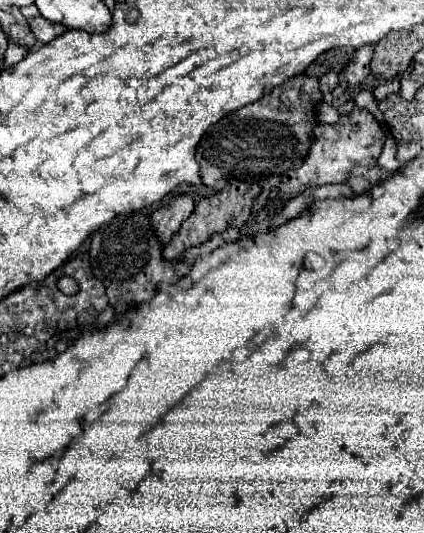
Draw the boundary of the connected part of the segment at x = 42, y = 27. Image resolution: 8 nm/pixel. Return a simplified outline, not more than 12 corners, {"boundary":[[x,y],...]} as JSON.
{"boundary":[[44,17],[30,19],[30,29],[40,43],[66,31],[64,25]]}

